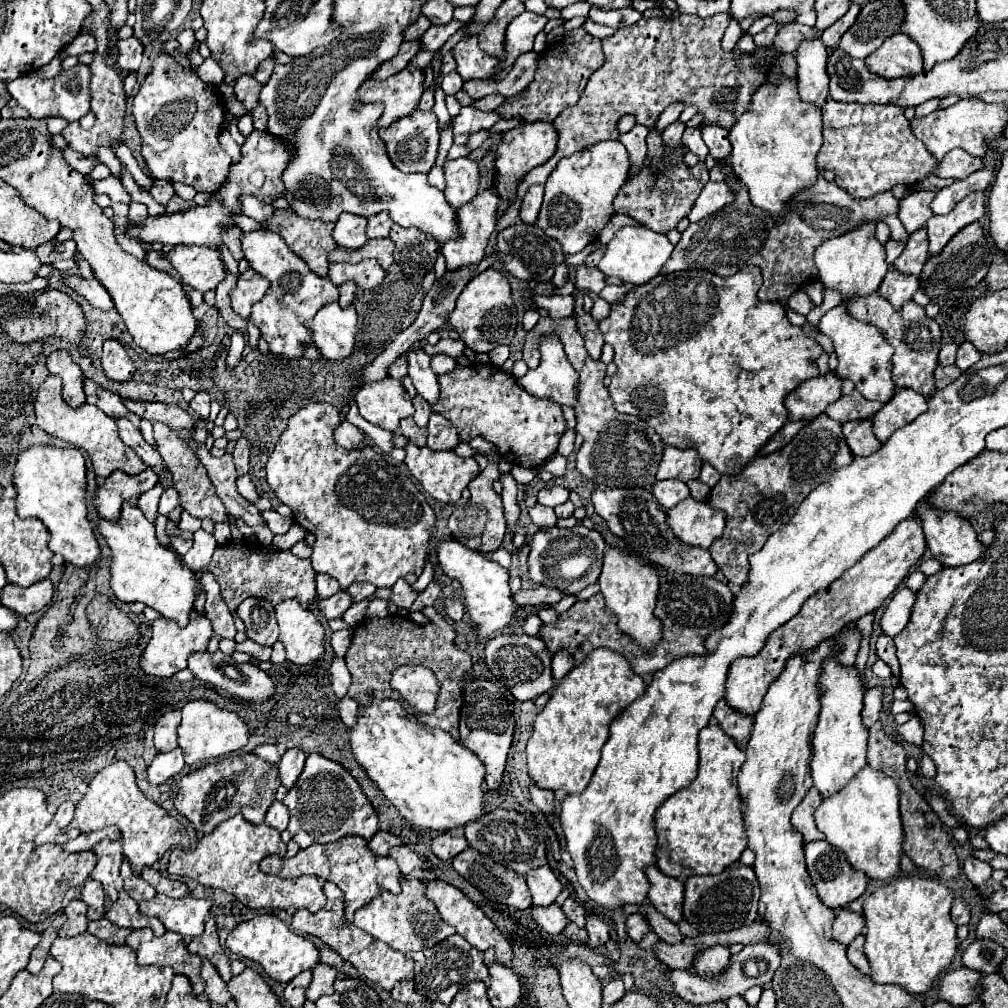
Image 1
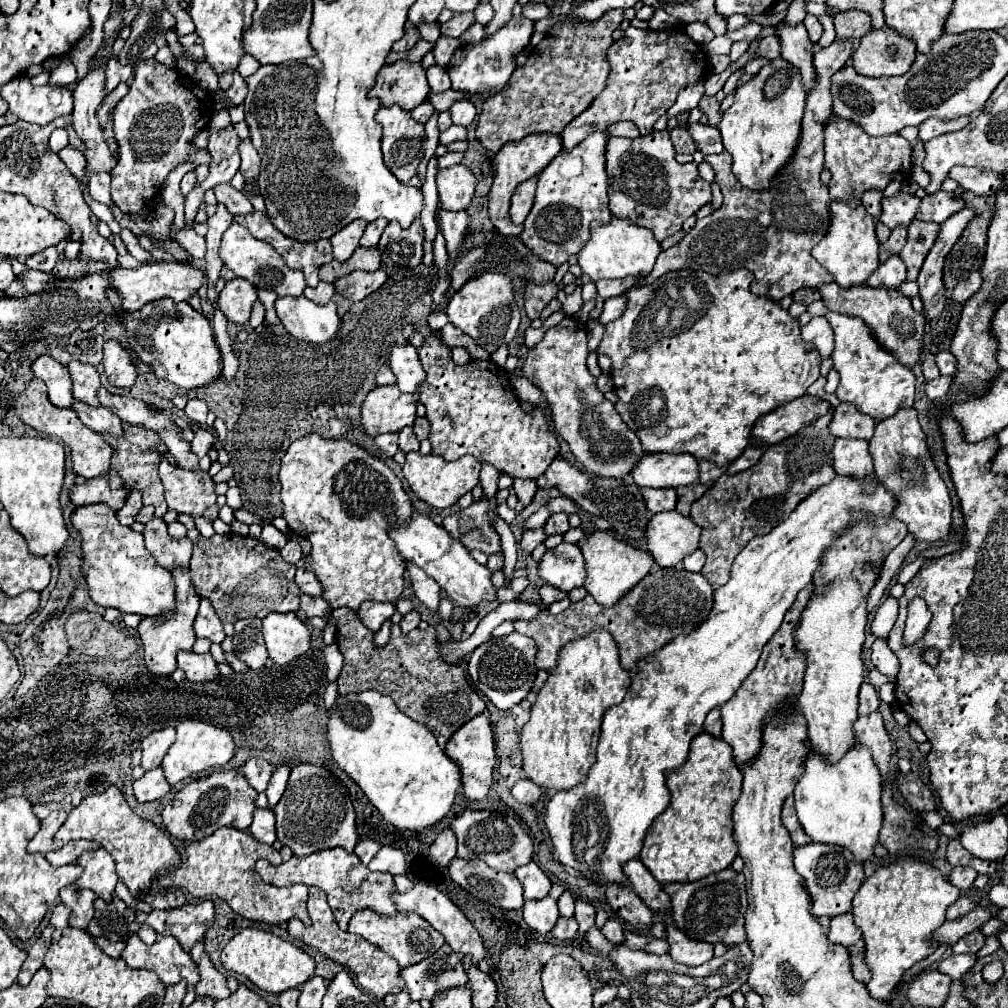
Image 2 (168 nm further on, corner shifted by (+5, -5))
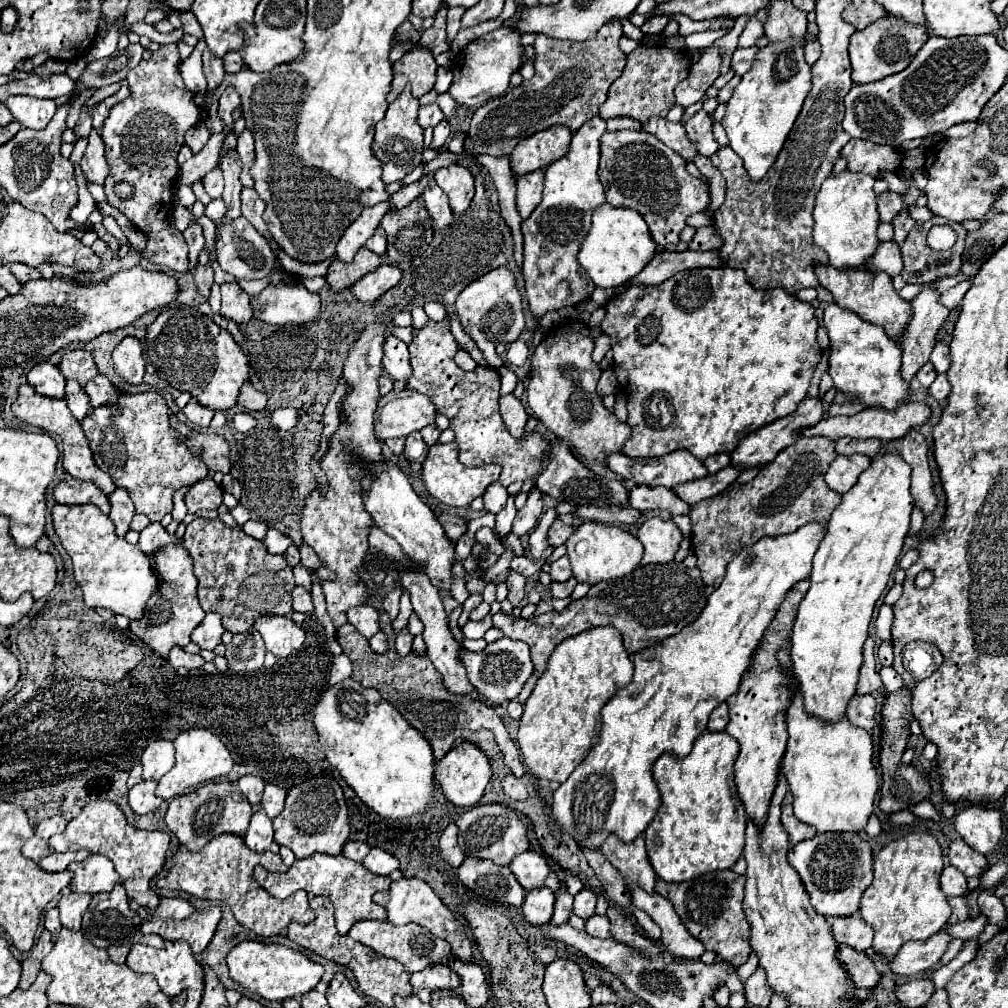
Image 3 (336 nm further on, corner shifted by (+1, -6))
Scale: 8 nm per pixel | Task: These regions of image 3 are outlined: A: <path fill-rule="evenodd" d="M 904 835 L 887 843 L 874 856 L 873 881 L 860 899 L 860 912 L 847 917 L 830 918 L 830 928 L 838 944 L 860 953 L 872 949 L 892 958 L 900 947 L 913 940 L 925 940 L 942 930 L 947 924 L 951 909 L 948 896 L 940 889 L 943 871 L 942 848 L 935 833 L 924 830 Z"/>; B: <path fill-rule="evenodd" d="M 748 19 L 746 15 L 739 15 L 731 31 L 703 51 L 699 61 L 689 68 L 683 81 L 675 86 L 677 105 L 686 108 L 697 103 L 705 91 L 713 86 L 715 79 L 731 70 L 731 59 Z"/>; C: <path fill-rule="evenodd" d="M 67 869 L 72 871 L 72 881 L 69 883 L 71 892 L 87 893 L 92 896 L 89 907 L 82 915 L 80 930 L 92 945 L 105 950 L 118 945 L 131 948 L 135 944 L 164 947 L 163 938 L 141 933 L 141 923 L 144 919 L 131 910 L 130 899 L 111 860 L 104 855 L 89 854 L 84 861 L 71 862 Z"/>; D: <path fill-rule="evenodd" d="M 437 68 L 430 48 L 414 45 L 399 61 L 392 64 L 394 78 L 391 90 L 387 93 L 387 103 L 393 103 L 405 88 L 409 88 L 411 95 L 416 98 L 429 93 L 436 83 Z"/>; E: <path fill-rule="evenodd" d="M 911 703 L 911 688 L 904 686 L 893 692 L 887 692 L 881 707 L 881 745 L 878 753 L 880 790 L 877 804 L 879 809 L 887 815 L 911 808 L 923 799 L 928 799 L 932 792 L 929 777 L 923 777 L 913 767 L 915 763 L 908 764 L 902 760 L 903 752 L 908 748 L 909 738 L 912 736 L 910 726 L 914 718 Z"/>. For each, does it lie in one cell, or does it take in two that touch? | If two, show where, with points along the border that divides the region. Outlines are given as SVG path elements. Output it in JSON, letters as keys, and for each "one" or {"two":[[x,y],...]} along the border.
{"A":{"two":[[859,912],[860,916],[873,929],[872,945]]},"B":{"two":[[712,45],[714,44],[720,52],[721,63],[718,67],[720,74]]},"C":{"two":[[120,882],[111,890],[91,895]]},"D":"one","E":"one"}

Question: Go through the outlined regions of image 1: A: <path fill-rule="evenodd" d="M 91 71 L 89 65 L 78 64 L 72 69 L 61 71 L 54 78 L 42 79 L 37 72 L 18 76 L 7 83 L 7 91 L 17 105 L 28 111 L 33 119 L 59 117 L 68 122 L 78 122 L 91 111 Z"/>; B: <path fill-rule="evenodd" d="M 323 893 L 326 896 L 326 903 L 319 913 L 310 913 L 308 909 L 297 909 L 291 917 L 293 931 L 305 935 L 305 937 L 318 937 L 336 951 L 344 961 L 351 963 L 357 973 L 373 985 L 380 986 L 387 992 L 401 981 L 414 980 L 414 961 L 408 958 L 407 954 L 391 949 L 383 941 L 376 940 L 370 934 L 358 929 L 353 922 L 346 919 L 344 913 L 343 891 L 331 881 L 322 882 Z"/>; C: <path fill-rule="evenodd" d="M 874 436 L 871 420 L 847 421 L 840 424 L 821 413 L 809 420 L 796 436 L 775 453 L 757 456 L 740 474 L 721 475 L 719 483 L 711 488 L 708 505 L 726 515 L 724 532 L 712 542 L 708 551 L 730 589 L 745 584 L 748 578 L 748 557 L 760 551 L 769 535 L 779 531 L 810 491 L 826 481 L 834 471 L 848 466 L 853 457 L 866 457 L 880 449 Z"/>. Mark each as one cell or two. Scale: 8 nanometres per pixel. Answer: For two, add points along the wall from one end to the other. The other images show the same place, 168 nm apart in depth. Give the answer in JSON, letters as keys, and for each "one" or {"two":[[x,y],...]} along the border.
{"A":"one","B":"one","C":{"two":[[842,424],[841,432],[853,456]]}}

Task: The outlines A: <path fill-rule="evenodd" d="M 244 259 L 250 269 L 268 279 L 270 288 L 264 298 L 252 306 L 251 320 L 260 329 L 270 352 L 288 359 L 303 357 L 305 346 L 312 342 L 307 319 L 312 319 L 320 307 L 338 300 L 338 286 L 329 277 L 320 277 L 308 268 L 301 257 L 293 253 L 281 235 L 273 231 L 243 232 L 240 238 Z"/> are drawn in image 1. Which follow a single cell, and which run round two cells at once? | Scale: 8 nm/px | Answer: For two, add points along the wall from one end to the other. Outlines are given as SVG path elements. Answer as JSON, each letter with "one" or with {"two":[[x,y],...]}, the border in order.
{"A":"one"}

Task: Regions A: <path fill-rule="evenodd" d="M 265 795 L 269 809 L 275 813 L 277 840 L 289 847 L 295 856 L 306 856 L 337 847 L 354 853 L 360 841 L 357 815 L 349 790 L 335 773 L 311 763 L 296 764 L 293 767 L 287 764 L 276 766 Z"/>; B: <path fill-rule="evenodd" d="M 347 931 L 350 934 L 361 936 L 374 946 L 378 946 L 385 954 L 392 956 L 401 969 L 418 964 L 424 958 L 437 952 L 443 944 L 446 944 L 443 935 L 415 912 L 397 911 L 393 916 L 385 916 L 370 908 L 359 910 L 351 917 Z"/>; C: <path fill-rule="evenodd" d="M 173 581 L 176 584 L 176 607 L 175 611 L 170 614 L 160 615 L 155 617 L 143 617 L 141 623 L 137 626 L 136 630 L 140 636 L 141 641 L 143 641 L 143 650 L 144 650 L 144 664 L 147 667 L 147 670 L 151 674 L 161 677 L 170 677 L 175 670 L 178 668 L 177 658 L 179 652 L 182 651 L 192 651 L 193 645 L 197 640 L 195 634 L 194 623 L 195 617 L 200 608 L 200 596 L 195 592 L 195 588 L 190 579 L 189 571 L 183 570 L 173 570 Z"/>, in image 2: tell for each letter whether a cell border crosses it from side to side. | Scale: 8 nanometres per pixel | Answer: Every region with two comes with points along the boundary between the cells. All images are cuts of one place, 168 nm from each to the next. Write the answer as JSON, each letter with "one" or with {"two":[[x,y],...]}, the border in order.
{"A":{"two":[[292,767],[284,792],[271,808]]},"B":"one","C":"one"}

